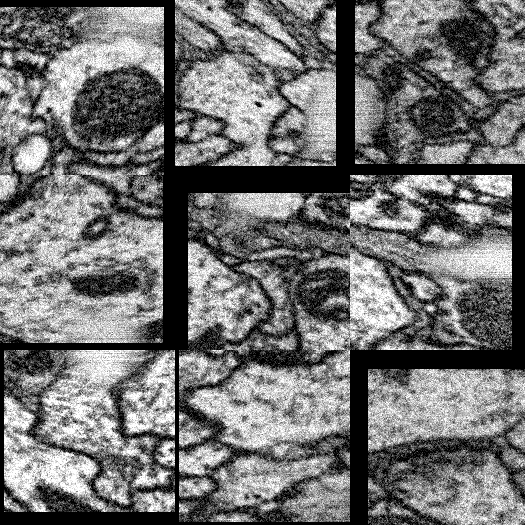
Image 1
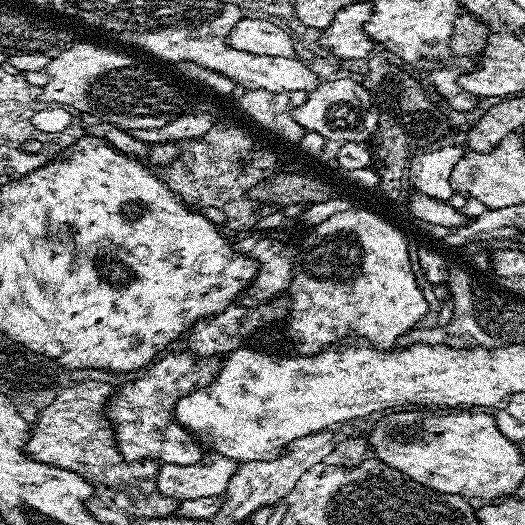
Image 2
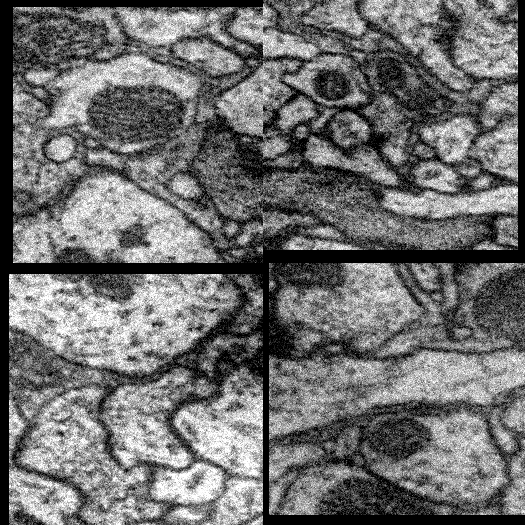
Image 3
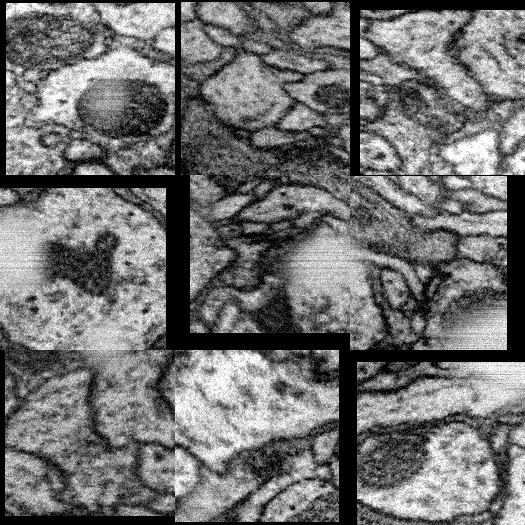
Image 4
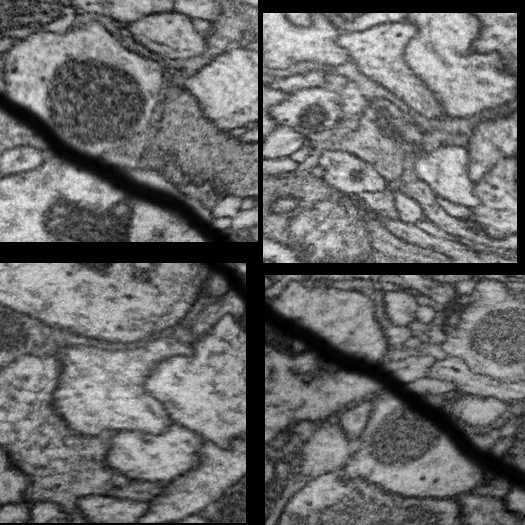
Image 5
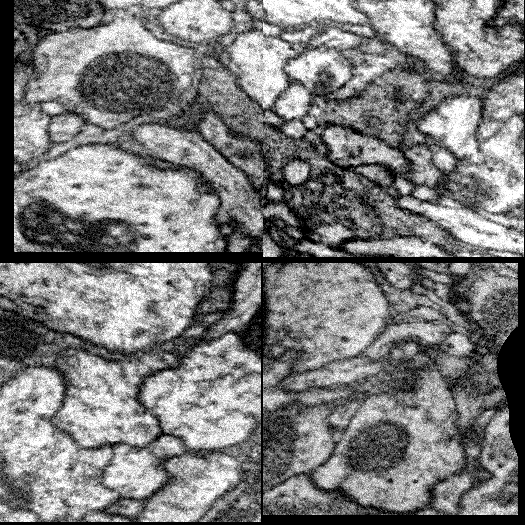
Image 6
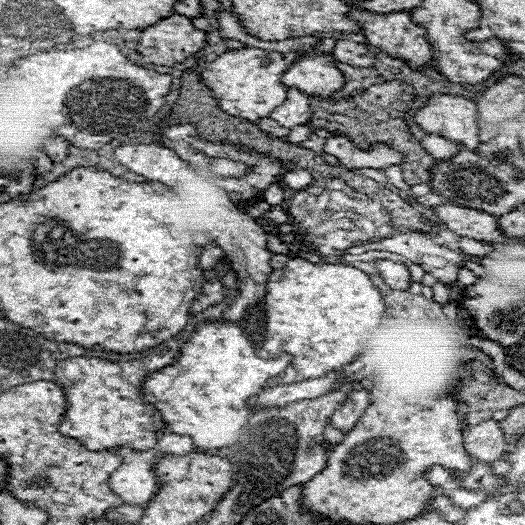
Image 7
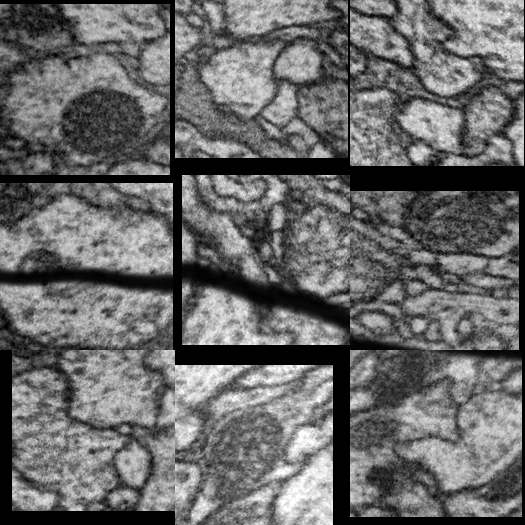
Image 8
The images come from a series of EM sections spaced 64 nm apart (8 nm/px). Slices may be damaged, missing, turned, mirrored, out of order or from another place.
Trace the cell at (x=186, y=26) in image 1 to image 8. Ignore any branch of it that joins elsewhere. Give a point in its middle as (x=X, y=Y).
(x=164, y=61)

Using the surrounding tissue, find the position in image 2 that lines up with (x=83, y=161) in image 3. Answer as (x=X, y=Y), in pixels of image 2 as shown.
(x=75, y=131)

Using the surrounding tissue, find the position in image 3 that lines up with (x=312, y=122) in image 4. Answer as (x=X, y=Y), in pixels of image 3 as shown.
(x=302, y=111)

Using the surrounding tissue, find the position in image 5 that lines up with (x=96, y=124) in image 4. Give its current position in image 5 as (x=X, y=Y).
(x=73, y=125)

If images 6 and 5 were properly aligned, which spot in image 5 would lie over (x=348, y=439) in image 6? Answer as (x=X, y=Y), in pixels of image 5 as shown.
(x=365, y=436)

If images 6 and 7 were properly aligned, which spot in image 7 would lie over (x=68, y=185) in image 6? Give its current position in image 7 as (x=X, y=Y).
(x=76, y=205)

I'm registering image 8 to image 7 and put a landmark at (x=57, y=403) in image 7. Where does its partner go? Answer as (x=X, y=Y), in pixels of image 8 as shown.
(x=66, y=388)

